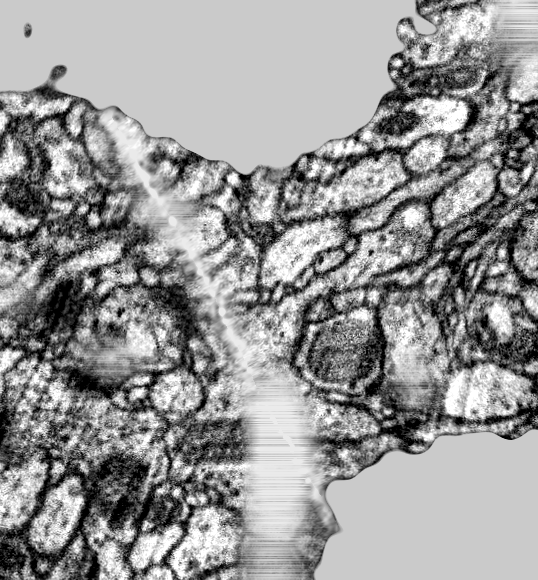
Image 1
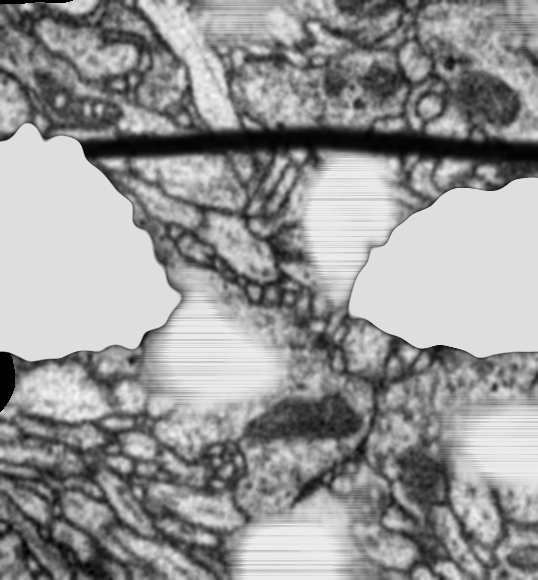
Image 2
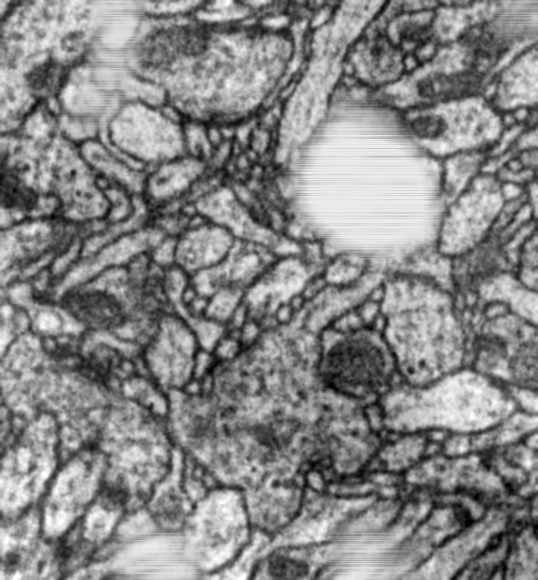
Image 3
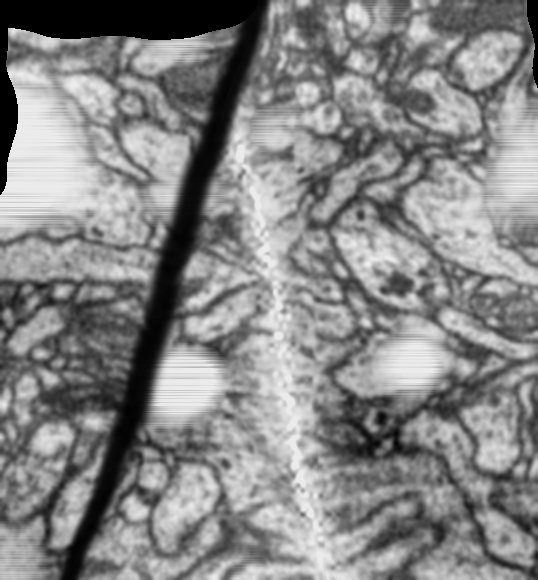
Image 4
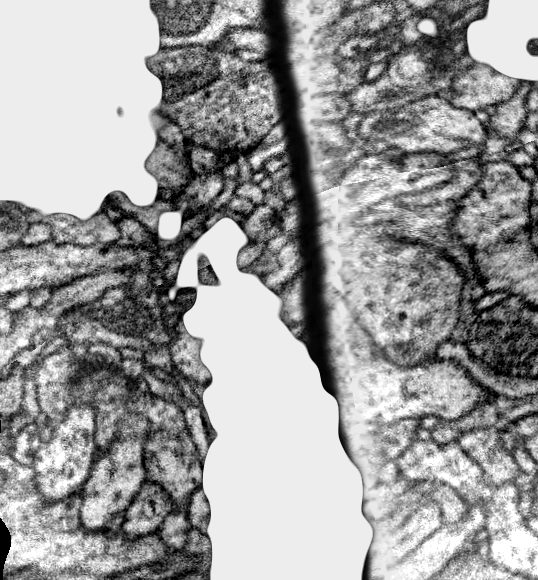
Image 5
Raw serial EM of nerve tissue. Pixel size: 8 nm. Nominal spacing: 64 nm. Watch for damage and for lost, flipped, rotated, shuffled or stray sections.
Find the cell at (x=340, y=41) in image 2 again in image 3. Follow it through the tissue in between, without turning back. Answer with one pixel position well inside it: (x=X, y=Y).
(x=225, y=8)

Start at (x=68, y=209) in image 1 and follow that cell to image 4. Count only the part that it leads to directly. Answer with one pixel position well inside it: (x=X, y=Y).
(x=59, y=229)

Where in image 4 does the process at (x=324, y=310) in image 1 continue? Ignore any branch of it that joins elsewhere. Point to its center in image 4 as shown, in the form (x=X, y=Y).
(x=325, y=289)

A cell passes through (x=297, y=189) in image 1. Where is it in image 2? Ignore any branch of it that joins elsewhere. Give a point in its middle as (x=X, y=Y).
(x=246, y=169)

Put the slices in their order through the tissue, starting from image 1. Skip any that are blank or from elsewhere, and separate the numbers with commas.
1, 2, 3, 5, 4

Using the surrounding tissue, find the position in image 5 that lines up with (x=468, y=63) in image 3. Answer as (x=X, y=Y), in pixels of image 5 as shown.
(x=428, y=69)

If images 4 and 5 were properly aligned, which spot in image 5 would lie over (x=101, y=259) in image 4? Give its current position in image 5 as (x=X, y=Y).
(x=73, y=262)

